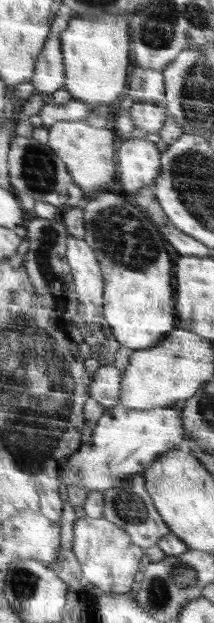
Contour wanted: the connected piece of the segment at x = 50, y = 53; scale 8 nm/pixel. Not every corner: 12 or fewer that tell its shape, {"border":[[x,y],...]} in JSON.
{"border":[[53,33],[30,80],[37,92],[64,87],[59,34]]}

